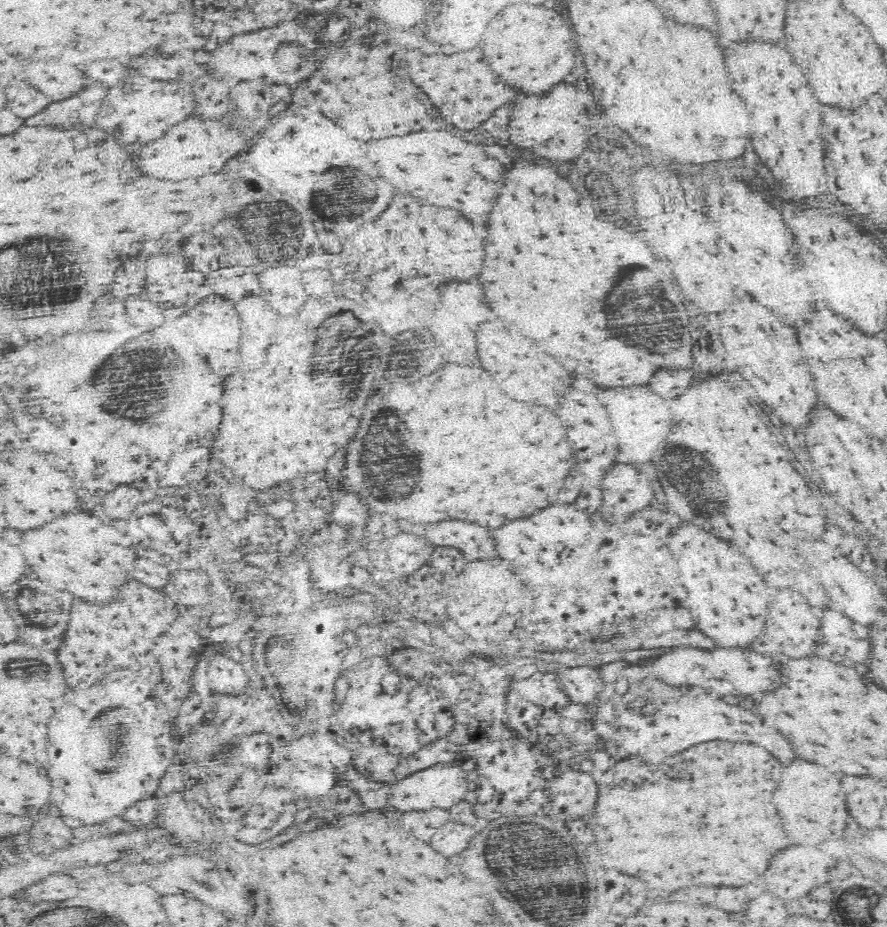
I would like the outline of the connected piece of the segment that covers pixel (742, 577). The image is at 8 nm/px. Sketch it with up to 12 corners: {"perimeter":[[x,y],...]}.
{"perimeter":[[673,526],[677,599],[714,646],[754,646],[771,591],[696,526]]}

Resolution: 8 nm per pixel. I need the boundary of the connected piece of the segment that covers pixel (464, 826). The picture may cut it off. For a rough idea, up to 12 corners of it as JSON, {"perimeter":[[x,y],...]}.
{"perimeter":[[449,820],[429,842],[458,859],[477,838],[480,824]]}

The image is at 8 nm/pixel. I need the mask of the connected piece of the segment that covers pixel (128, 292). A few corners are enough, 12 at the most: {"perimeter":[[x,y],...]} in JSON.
{"perimeter":[[145,259],[125,260],[114,272],[110,298],[146,289]]}

